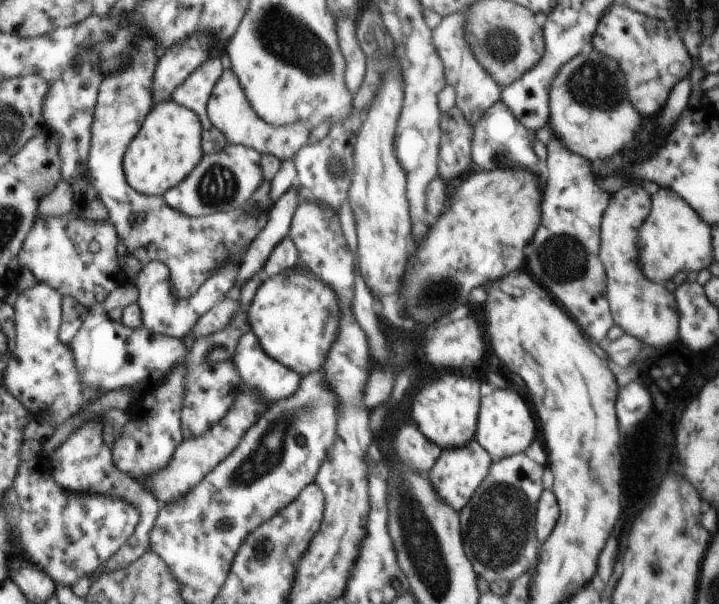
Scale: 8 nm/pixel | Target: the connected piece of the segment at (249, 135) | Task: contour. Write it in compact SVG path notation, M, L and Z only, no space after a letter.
M223 70L207 101L207 116L210 123L225 137L228 146L241 145L260 153L276 156L280 161L292 159L301 147L309 142L310 128L301 122L274 127L260 119L248 103L244 90L230 70Z

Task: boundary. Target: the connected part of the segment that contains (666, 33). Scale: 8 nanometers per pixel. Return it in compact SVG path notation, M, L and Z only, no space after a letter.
M615 3L609 8L596 28L596 33L591 39L592 45L599 46L597 52L600 55L618 64L623 73L627 96L636 111L644 116L652 116L664 106L672 86L684 76L688 76L693 66L691 55L686 52L677 30L661 19L636 13Z

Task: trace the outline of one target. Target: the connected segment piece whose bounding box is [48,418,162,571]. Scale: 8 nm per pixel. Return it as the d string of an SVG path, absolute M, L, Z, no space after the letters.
M92 419L91 422L84 424L73 431L72 435L52 452L48 457L51 463L51 474L59 486L64 486L64 490L72 492L104 492L104 495L110 494L121 497L129 501L138 508L140 512L140 521L136 526L135 532L126 540L123 547L115 554L102 570L114 571L124 568L135 562L140 556L143 556L149 550L149 537L161 510L162 504L148 491L142 489L137 483L134 483L127 475L119 472L115 468L115 462L112 460L111 450L103 442L102 434L104 422L102 419Z

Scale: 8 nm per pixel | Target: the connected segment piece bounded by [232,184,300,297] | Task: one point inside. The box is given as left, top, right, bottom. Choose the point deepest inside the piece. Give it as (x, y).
(278, 225)

